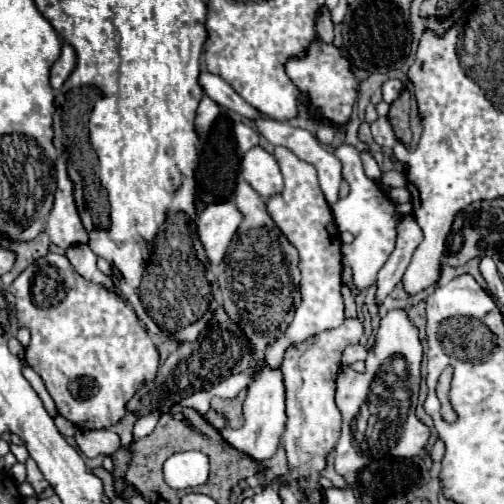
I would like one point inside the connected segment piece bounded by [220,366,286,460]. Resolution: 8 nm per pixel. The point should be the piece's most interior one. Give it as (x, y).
(264, 414)

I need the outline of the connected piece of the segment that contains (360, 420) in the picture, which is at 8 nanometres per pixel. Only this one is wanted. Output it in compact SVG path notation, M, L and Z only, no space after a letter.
M390 310L380 320L380 328L376 332L376 342L368 350L366 356L366 372L356 374L352 368L342 368L338 374L338 386L336 386L336 402L342 412L342 434L336 444L336 472L342 474L348 482L356 484L358 472L366 468L372 460L384 458L384 456L396 456L396 458L410 458L422 454L430 430L424 426L416 416L416 404L418 404L418 386L420 386L420 360L422 360L422 344L416 324L410 320L406 310Z

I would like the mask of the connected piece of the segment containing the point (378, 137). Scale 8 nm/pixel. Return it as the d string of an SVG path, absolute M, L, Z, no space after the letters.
M378 118L374 124L372 124L372 136L374 140L380 144L380 146L386 146L386 148L392 148L396 144L396 136L394 136L394 130L390 126L390 122L386 118Z

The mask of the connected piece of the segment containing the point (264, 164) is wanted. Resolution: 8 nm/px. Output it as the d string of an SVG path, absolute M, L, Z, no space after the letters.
M260 146L248 150L242 158L242 178L264 198L282 192L282 174L276 158Z

